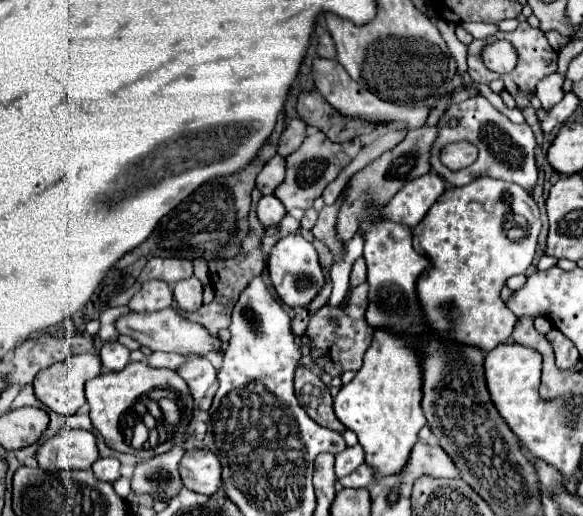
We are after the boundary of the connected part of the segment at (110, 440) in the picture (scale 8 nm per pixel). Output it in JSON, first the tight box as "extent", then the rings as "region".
{"extent":[85,362,193,454],"region":[[[129,362],[121,372],[101,374],[101,376],[97,376],[85,384],[85,396],[87,396],[87,402],[91,406],[93,428],[105,438],[105,444],[109,448],[113,448],[117,452],[137,454],[137,450],[131,450],[131,442],[129,442],[131,440],[131,436],[129,436],[131,428],[125,426],[123,414],[133,406],[133,402],[137,402],[137,398],[145,396],[153,388],[169,388],[173,392],[179,392],[179,398],[185,404],[185,412],[187,412],[187,408],[193,408],[191,392],[177,372],[167,370],[167,368],[153,368],[147,362]]]}

